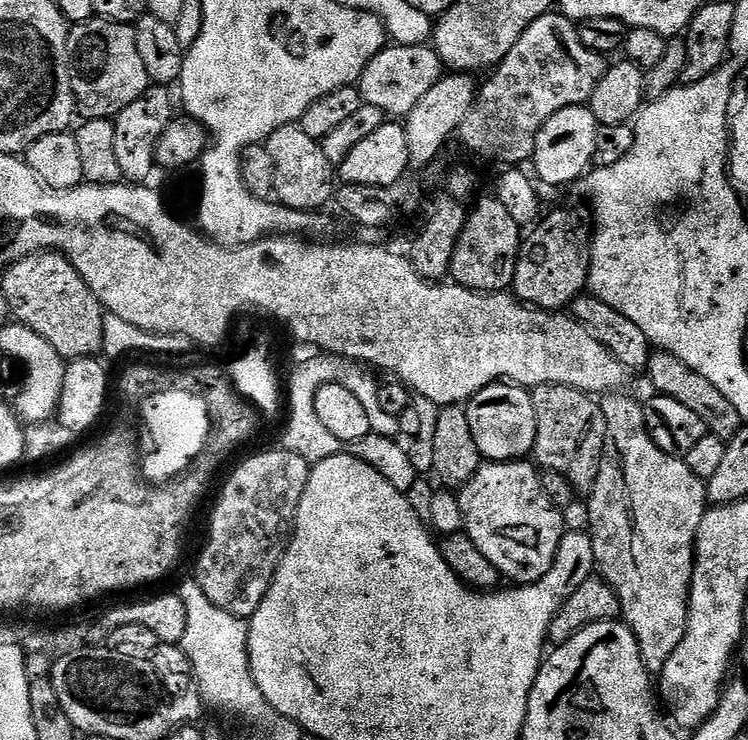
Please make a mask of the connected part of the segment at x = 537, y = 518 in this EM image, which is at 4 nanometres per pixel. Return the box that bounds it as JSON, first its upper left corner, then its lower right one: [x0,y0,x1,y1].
[459,460,566,585]

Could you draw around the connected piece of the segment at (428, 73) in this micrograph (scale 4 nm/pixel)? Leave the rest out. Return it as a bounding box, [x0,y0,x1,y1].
[358,44,446,118]

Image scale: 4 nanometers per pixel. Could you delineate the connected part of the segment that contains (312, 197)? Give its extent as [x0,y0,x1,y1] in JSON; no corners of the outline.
[266,123,338,212]

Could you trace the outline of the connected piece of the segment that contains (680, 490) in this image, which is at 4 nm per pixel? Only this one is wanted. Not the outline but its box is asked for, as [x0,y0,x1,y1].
[598,394,708,674]

